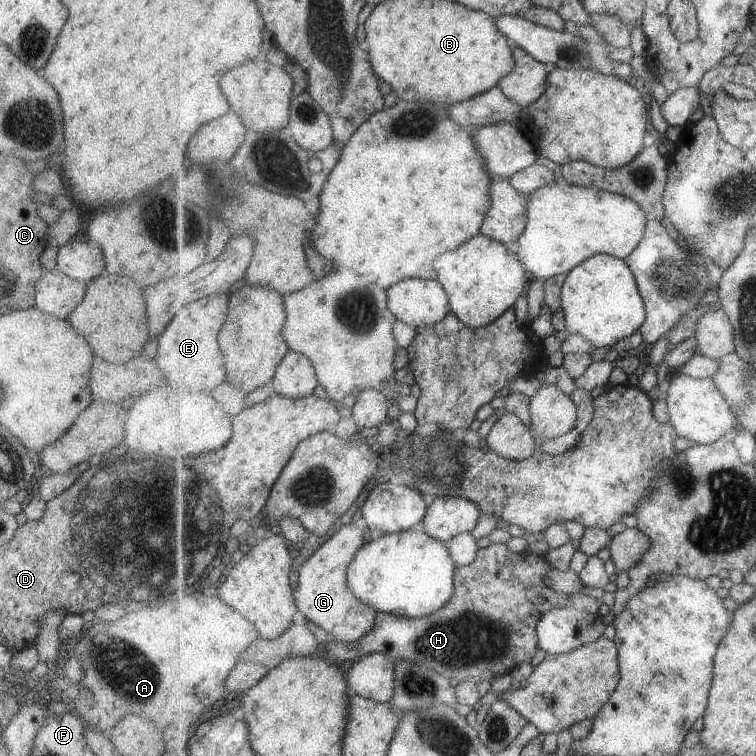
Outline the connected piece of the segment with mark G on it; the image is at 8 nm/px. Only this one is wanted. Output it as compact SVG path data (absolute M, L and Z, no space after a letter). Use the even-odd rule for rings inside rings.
M348 523L323 545L321 545L305 562L301 563L295 600L299 616L325 630L333 640L355 643L366 635L377 622L378 613L370 604L363 602L348 583L348 568L359 549L365 545L365 534L357 524Z

